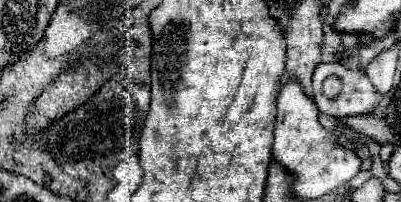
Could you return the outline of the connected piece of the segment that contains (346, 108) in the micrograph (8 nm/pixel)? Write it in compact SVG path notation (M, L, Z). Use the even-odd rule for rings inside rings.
M320 63L312 75L314 87L314 103L320 113L330 117L350 117L350 115L368 115L372 113L380 101L382 93L374 89L364 71L348 69L344 63ZM328 75L338 75L344 81L342 93L336 99L328 99L322 93L322 81Z

